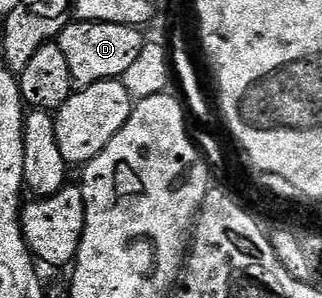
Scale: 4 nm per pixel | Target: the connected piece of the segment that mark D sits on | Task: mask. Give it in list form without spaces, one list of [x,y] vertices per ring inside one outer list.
[[[73,20],[60,32],[58,44],[62,55],[66,55],[66,64],[70,66],[70,79],[76,89],[85,89],[94,83],[114,81],[123,78],[127,71],[142,55],[142,47],[146,44],[141,30],[134,25],[119,25],[118,23],[86,23],[85,21]]]

